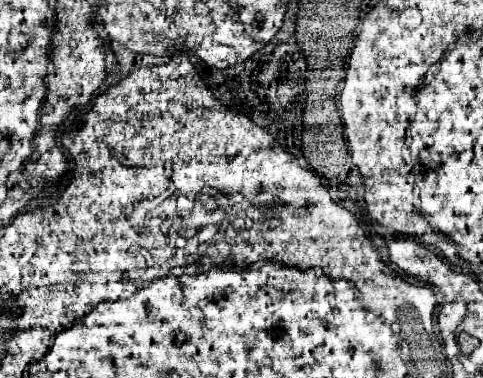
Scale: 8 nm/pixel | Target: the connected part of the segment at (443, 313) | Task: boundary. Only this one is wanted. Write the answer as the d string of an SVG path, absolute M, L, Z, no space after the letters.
M454 300L454 302L444 302L440 304L440 312L438 312L438 326L440 326L440 336L444 340L444 344L452 344L454 338L454 330L460 324L460 320L466 314L466 306L464 300Z

